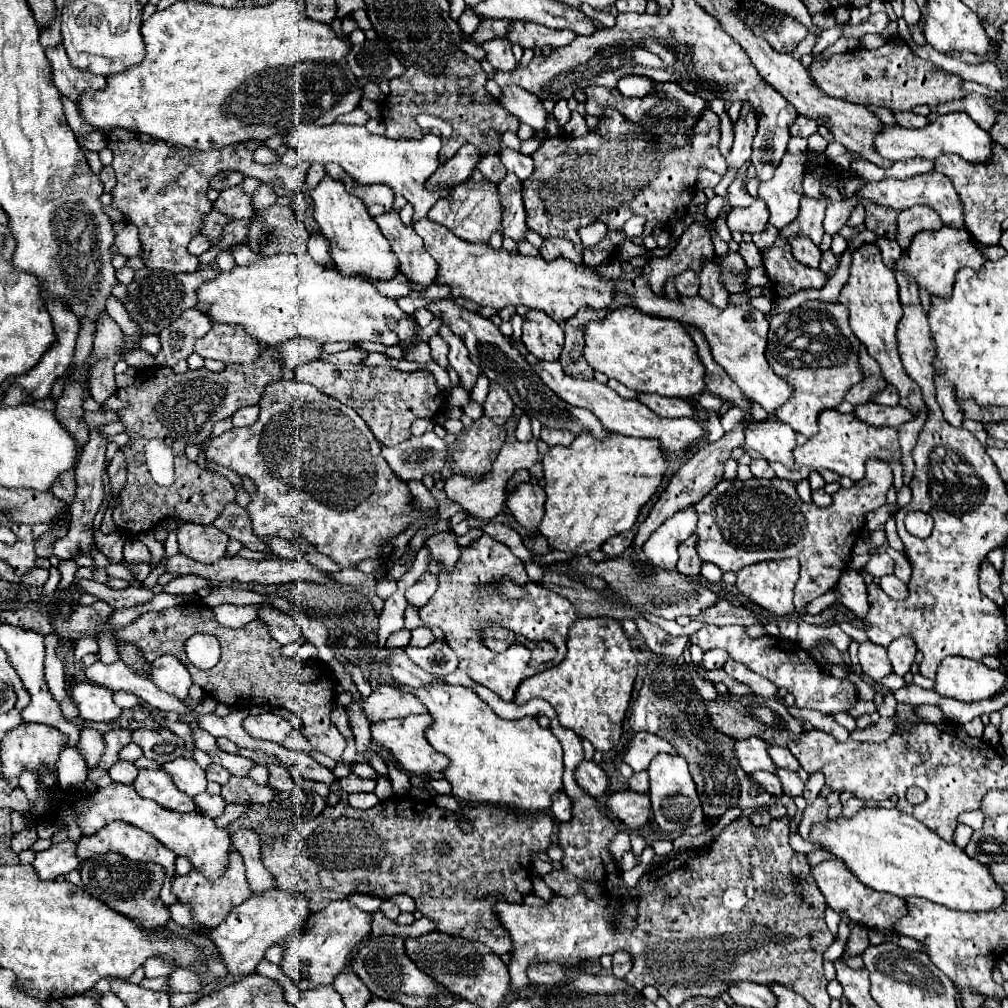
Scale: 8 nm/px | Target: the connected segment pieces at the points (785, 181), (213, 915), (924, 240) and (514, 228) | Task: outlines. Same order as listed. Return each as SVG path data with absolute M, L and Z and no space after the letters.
M803 152L799 156L785 154L781 166L775 170L775 176L769 182L759 184L759 198L769 208L769 224L775 228L783 228L797 218L799 202L803 196L803 174L805 162L809 162L811 152Z
M233 848L229 850L229 870L225 870L225 874L221 878L209 880L201 874L201 870L191 870L185 876L175 876L171 882L171 890L181 904L187 904L193 908L193 920L205 928L219 926L225 920L225 916L231 912L231 908L235 908L235 906L243 904L247 898L251 898L251 890L249 890L249 884L245 878L243 858Z
M943 226L941 230L925 230L915 234L911 248L901 256L901 260L895 264L897 270L903 270L911 276L917 278L917 284L921 288L927 288L929 294L933 296L947 296L953 290L955 274L969 266L973 270L979 270L981 264L987 258L979 250L979 246L973 242L973 236L965 228L955 228L955 226Z
M507 174L497 188L499 188L501 206L503 206L503 214L501 214L503 234L519 242L525 238L525 230L527 230L521 180L515 174Z

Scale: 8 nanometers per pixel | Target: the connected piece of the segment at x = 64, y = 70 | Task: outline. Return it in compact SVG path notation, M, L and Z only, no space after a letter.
M59 44L55 48L47 48L47 58L51 62L53 70L53 82L59 88L59 92L73 102L77 102L79 94L87 90L101 90L105 88L105 78L97 74L89 74L89 70L77 70L71 66L65 48Z

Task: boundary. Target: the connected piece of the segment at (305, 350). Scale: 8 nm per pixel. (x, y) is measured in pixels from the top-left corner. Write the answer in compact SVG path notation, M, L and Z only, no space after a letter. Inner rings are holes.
M289 340L285 344L281 344L275 352L275 358L283 362L283 368L295 370L297 366L315 360L321 354L321 344L319 342L311 342L311 340Z

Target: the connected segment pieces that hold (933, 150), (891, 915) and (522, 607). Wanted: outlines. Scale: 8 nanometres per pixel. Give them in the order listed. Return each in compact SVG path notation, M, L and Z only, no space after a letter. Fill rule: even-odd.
M951 112L945 116L939 116L937 120L929 122L929 126L921 130L909 130L897 124L883 124L881 132L873 140L873 150L889 158L891 162L895 160L907 160L915 156L923 156L929 160L935 160L943 152L955 152L967 162L987 162L991 158L991 138L989 132L981 130L965 112Z
M825 860L819 862L817 866L811 868L811 876L815 878L821 894L825 896L825 904L835 910L837 914L847 914L851 922L863 924L871 930L893 930L893 924L903 918L907 914L907 904L893 896L893 894L885 894L885 892L875 892L875 890L867 890L867 886L863 886L857 878L853 878L853 874L849 874L849 870L837 860Z
M487 534L475 540L469 548L463 548L463 554L451 574L439 576L439 588L431 596L431 600L419 610L419 616L427 624L441 626L441 630L445 632L447 644L459 656L459 668L467 672L469 678L475 684L481 684L493 690L505 702L513 700L519 682L541 672L543 666L529 666L529 660L515 660L515 656L507 656L507 654L493 654L483 644L481 628L485 628L488 623L495 623L510 628L529 640L551 641L557 644L557 664L559 664L567 654L569 626L573 626L573 622L577 622L579 618L573 604L567 598L531 582L523 562L517 556L513 556L513 552L505 544L493 540ZM503 580L511 580L523 586L527 594L519 600L511 600L509 596L499 594L495 590L477 592L479 586L495 586L497 582L503 582Z

